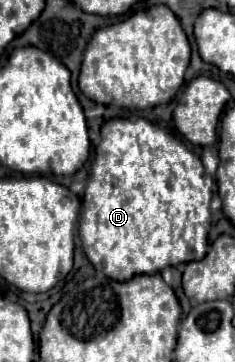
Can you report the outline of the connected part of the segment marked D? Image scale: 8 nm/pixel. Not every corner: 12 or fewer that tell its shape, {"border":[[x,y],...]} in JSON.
{"border":[[139,117],[106,121],[78,217],[116,281],[200,261],[212,185]]}

